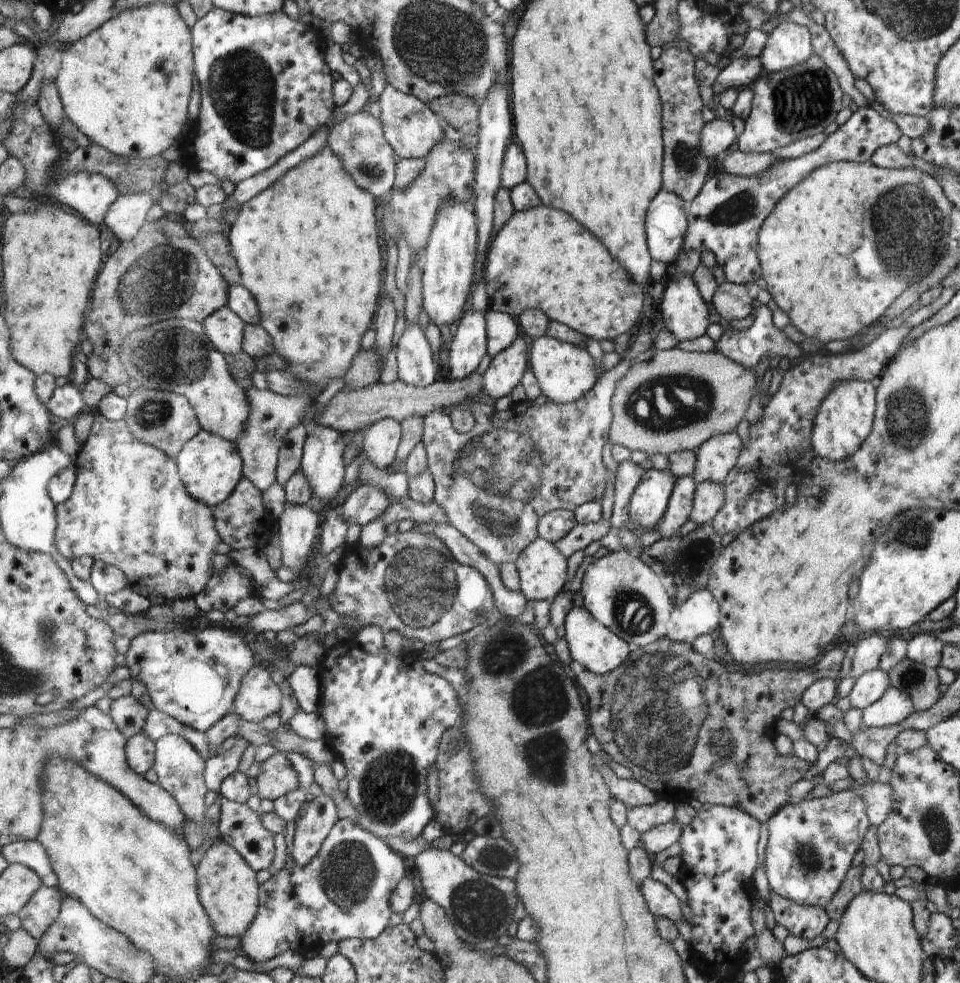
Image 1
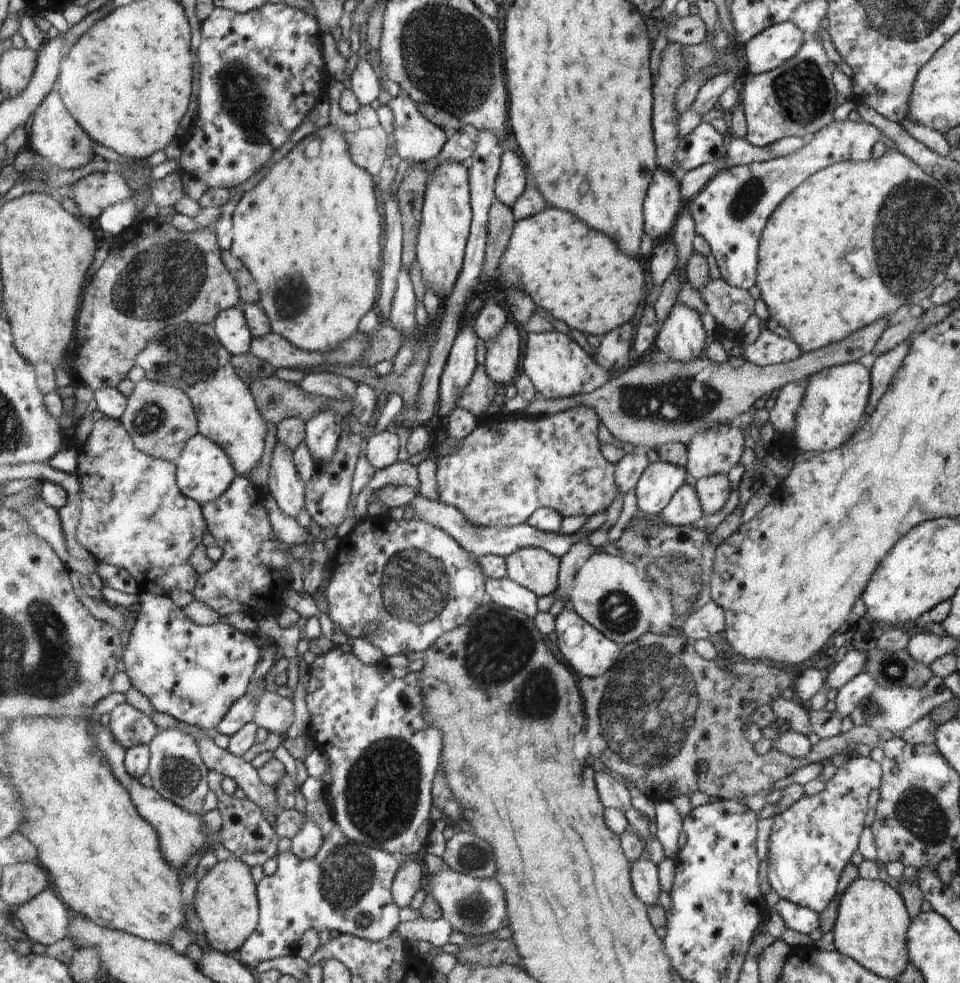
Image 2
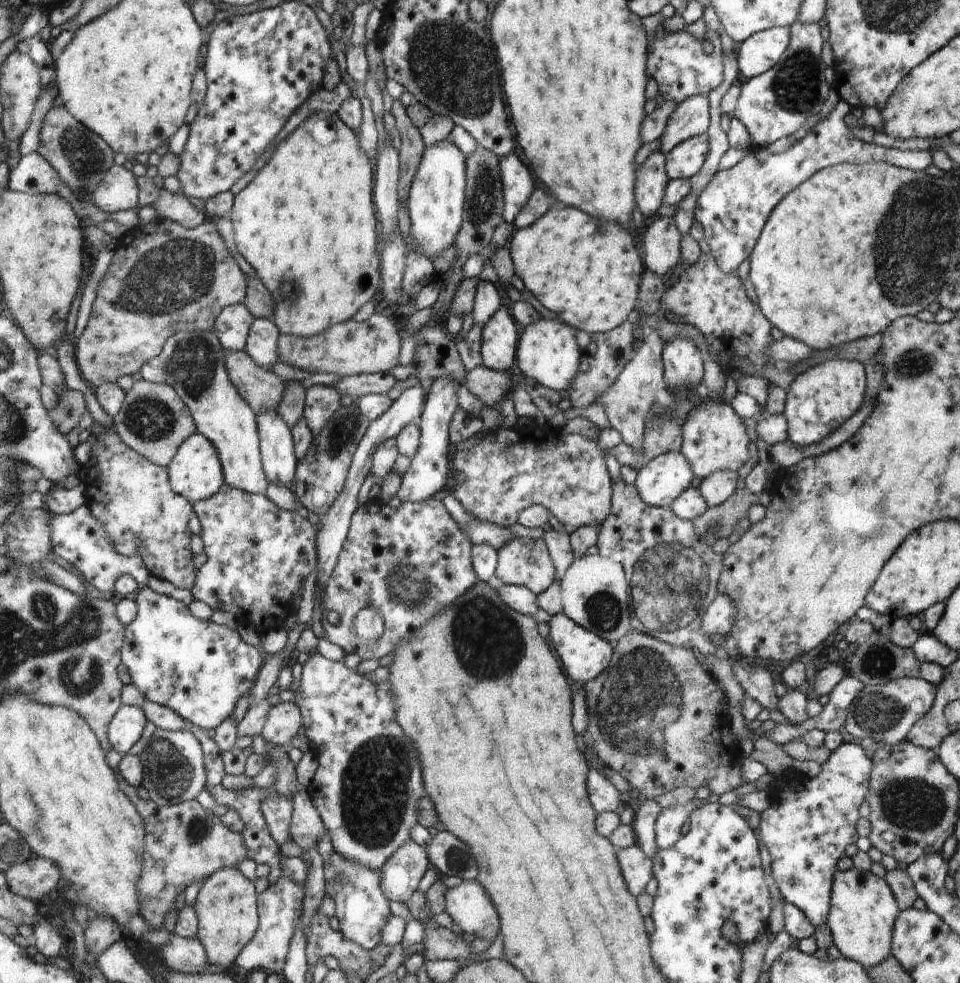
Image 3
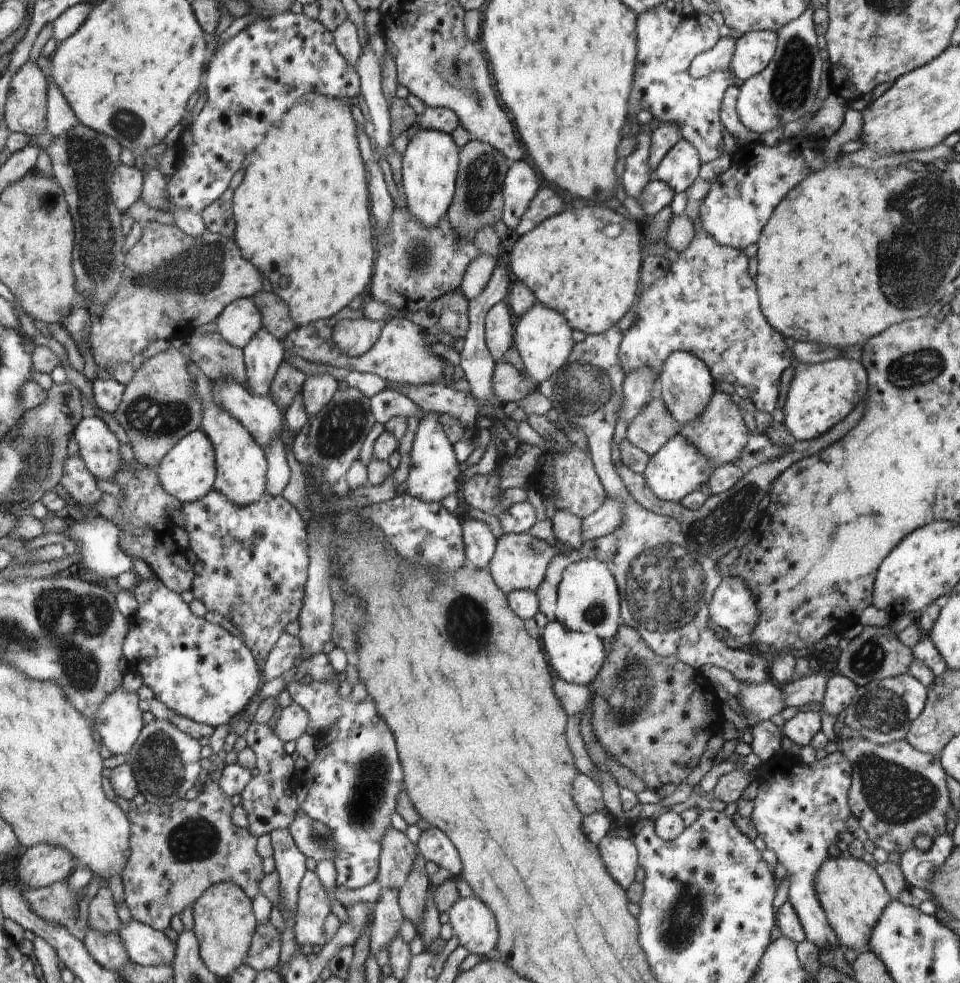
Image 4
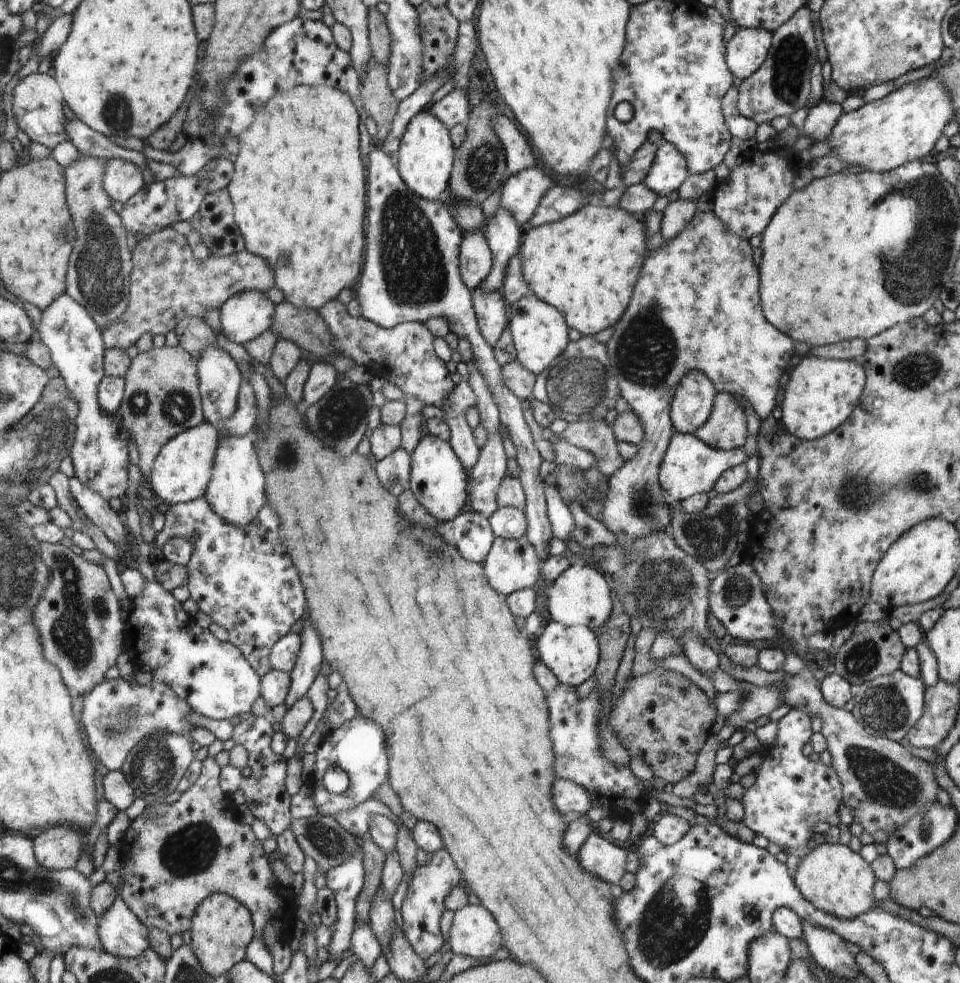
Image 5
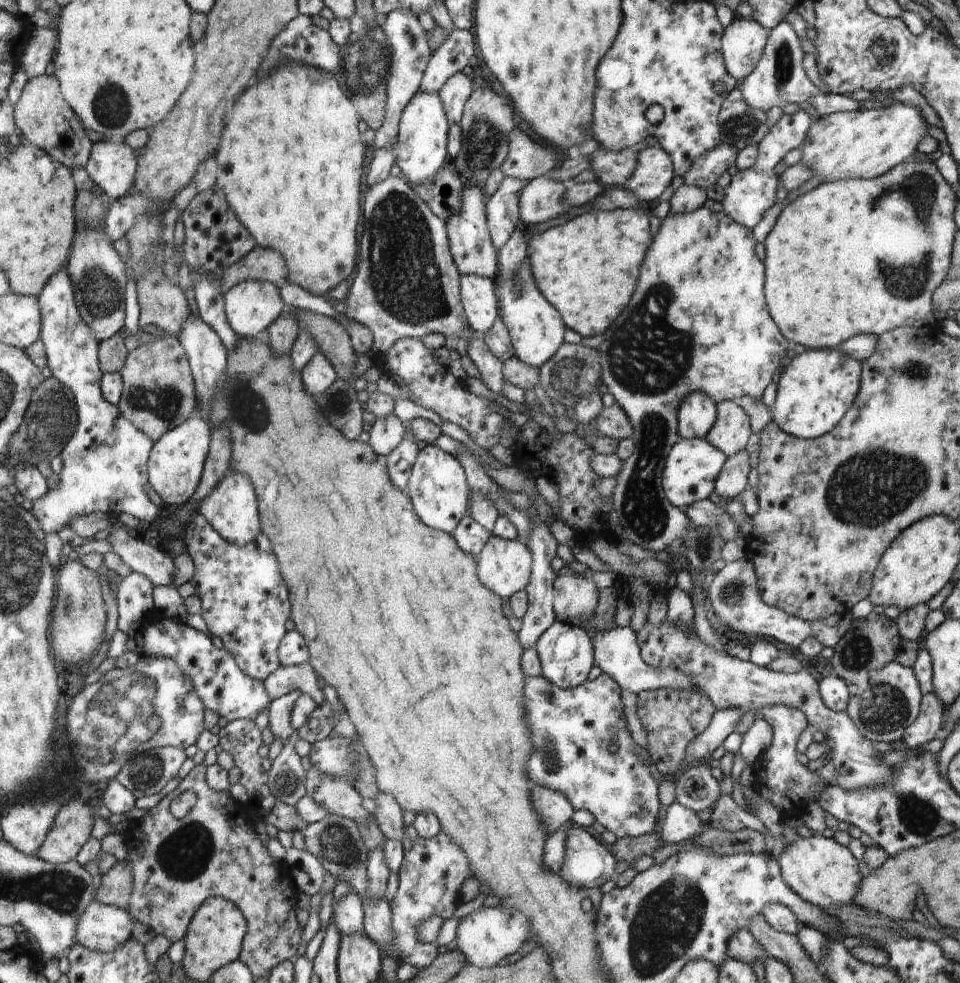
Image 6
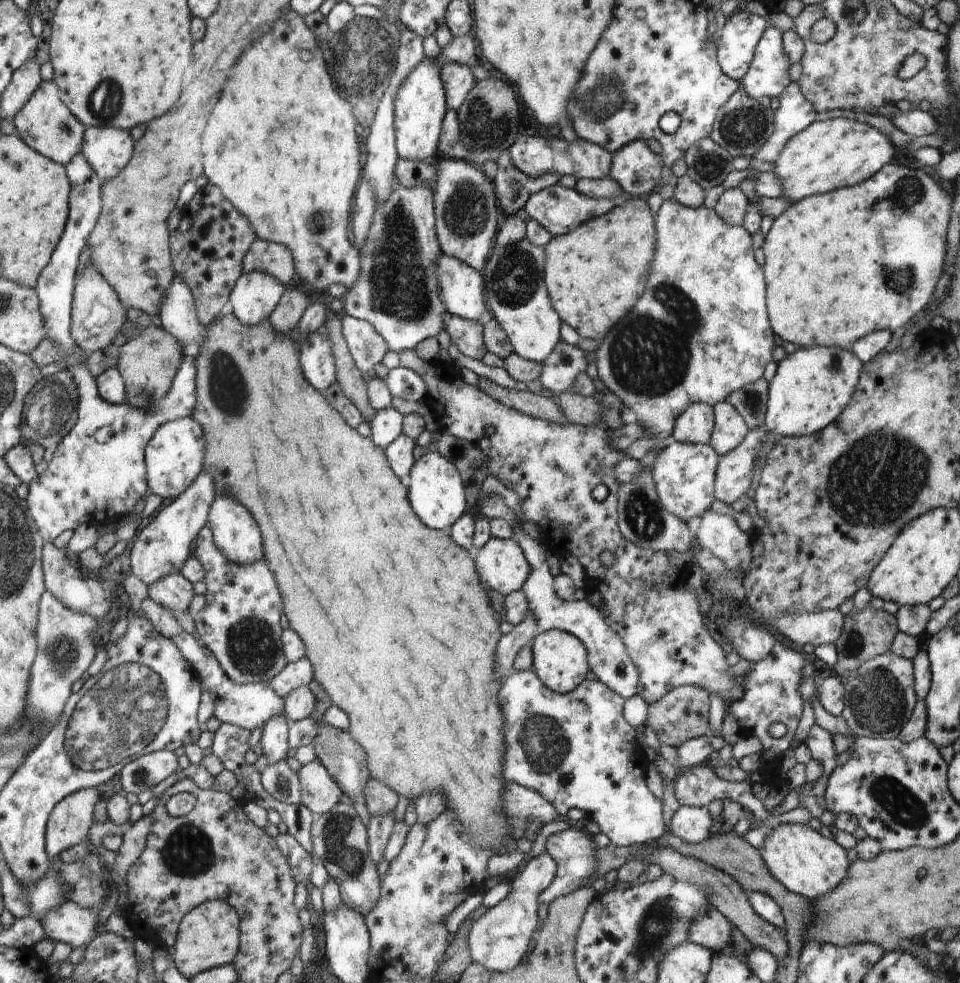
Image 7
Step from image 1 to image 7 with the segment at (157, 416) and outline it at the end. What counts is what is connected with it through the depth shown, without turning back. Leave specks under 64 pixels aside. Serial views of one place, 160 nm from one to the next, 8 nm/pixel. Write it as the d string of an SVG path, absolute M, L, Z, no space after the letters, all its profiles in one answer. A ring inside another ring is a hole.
M149 325L138 338L124 343L120 347L117 370L121 375L126 388L124 404L136 410L152 412L156 410L159 402L162 402L171 392L171 386L179 374L183 346L175 339L174 335L160 326Z

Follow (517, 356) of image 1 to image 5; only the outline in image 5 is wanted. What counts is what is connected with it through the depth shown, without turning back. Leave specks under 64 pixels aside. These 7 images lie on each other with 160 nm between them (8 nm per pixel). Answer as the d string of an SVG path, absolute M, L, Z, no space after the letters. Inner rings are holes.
M480 288L471 291L475 314L478 316L479 329L493 348L500 338L504 326L509 324L500 293L501 291L498 290L486 292Z

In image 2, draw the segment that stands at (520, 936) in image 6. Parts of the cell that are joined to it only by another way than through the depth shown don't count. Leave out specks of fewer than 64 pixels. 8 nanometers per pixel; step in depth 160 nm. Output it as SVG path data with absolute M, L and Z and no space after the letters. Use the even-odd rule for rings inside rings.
M447 866L438 874L430 874L425 878L424 887L439 902L443 917L450 922L453 931L477 938L484 934L489 936L504 926L502 922L507 915L507 906L504 906L504 892L496 878L474 878L472 875L453 871Z

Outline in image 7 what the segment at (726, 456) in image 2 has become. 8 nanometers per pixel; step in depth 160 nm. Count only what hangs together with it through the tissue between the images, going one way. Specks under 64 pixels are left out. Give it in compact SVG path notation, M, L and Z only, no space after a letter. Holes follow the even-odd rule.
M727 400L715 405L716 427L709 445L718 451L720 457L737 449L747 437L746 420Z

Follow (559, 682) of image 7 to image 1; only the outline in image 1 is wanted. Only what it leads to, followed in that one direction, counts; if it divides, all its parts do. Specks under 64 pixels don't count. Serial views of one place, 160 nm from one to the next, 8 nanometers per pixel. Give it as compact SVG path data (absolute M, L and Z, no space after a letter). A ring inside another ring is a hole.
M579 602L568 612L563 625L565 630L563 639L567 642L571 659L594 674L605 675L619 668L632 651L624 639L596 620Z

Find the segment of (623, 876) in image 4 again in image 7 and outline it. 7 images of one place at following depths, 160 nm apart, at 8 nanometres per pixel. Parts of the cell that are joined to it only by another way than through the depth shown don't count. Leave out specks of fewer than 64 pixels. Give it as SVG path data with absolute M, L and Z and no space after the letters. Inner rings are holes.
M569 828L562 832L556 832L552 834L546 840L546 850L552 860L556 862L556 866L559 866L559 870L556 872L556 877L552 880L549 888L546 888L542 894L540 894L540 903L552 904L556 898L562 896L568 896L570 892L582 888L582 886L590 885L592 881L592 874L596 872L598 868L598 858L596 858L596 845L590 834L585 830L576 830Z

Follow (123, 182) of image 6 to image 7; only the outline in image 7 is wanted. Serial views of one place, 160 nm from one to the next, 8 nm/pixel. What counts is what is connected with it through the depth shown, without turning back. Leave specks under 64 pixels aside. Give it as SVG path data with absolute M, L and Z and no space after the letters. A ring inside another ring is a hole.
M87 128L83 146L84 158L102 182L110 182L131 163L135 140L128 131L118 128Z

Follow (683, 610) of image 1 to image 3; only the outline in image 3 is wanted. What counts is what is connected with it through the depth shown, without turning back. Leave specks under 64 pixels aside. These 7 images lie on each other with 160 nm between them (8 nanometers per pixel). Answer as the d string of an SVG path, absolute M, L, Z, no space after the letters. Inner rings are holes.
M720 593L720 596L716 597L710 608L707 609L702 622L703 630L708 635L728 634L734 628L736 613L738 611L732 597Z

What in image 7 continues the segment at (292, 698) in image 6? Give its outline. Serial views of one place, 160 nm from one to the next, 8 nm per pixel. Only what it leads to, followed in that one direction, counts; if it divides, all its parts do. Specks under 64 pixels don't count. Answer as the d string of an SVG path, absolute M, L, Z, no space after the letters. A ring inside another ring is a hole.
M285 715L276 716L263 727L262 746L263 755L268 760L268 765L276 764L286 759L288 752L288 726L290 721Z

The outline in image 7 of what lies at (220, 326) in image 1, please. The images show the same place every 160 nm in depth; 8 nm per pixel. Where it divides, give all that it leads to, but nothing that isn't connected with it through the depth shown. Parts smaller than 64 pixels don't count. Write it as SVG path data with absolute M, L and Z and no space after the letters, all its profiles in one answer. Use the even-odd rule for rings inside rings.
M242 274L230 294L227 310L244 326L259 325L275 312L287 289L270 274Z

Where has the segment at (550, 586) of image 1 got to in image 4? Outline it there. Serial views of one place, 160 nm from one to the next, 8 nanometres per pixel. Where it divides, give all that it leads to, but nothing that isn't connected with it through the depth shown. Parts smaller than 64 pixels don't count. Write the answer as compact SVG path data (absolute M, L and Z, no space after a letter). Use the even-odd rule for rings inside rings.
M506 533L498 539L498 548L495 550L495 556L492 557L489 570L504 594L518 589L536 592L536 589L543 584L552 560L566 549L566 546L550 545L532 537L529 533Z

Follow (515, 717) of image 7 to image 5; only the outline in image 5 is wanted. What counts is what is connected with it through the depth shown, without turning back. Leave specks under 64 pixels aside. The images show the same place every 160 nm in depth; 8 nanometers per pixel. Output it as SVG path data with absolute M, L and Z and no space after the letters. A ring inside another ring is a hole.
M560 683L554 690L545 692L550 710L550 738L554 744L554 774L556 779L569 780L585 788L591 798L591 806L608 810L612 820L624 820L632 823L636 813L642 812L650 799L649 781L643 781L634 776L628 765L619 765L610 762L603 754L601 735L598 728L598 719L601 713L601 690L594 688L586 696L578 696L576 687Z

